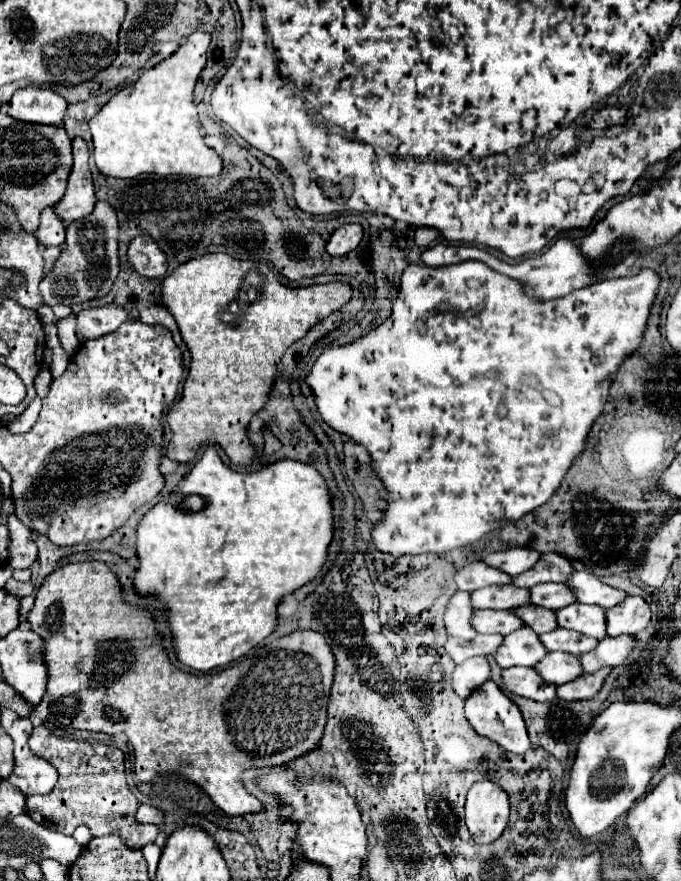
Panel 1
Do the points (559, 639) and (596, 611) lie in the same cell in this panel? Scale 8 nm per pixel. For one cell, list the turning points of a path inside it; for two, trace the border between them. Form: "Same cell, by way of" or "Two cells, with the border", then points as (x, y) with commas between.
Two cells, with the border (559, 627), (580, 632), (580, 634), (585, 634), (586, 636), (594, 637), (596, 638), (596, 640), (599, 641)

